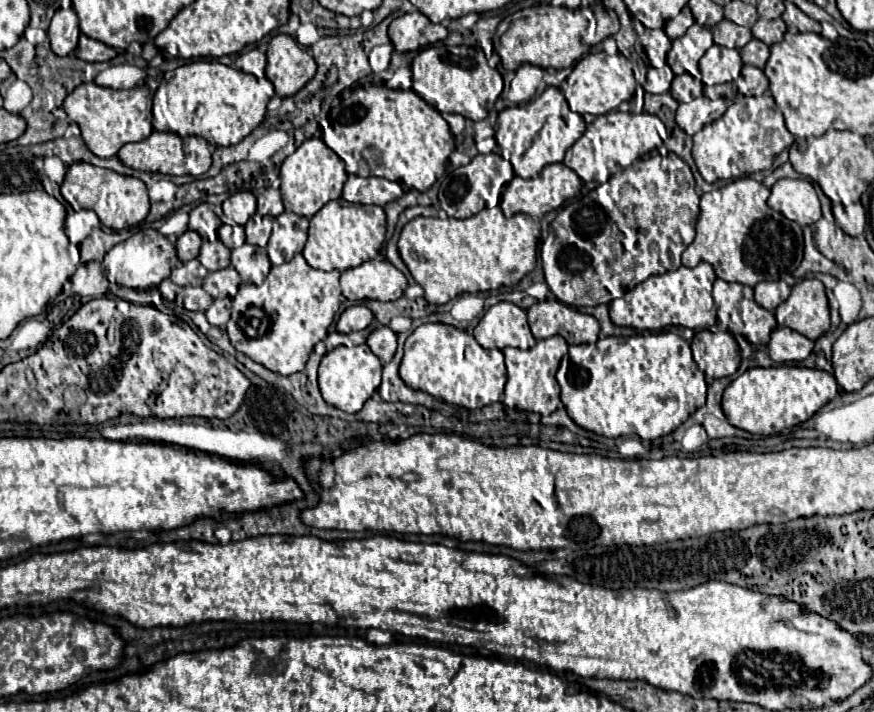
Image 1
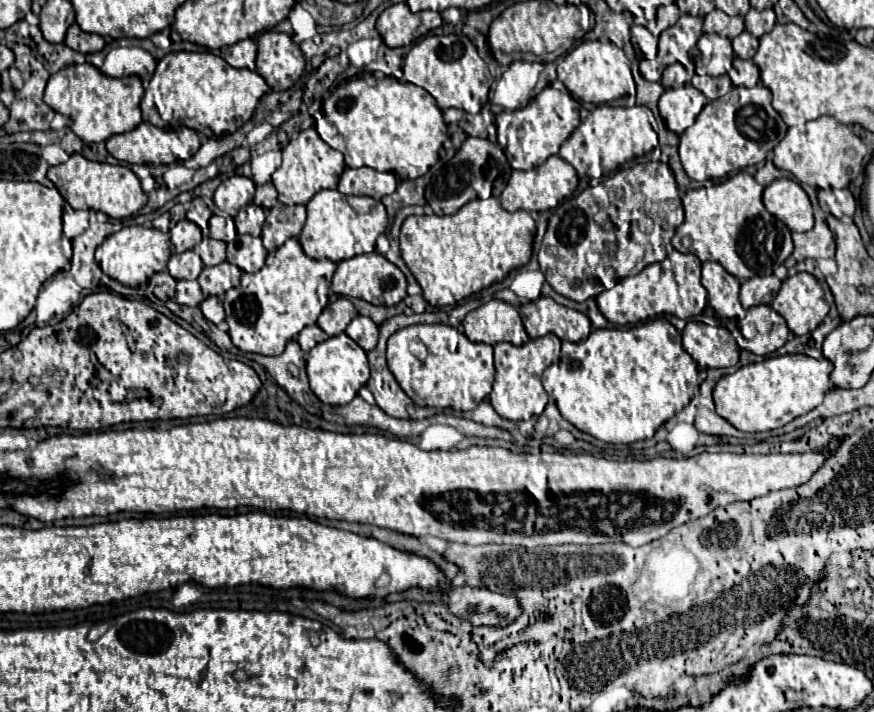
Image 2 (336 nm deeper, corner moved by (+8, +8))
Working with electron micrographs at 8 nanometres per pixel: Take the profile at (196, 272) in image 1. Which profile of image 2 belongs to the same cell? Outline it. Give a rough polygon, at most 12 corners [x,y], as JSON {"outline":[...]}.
{"outline":[[195,250],[173,254],[169,274],[196,280],[203,262]]}

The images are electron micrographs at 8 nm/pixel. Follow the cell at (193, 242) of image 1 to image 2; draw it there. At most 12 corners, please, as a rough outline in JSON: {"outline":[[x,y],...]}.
{"outline":[[189,220],[171,228],[177,252],[191,250],[201,240],[201,230]]}

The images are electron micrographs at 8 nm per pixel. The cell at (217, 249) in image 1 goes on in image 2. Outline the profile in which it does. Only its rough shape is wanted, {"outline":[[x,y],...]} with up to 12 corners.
{"outline":[[203,238],[193,250],[204,268],[227,262],[226,243]]}

